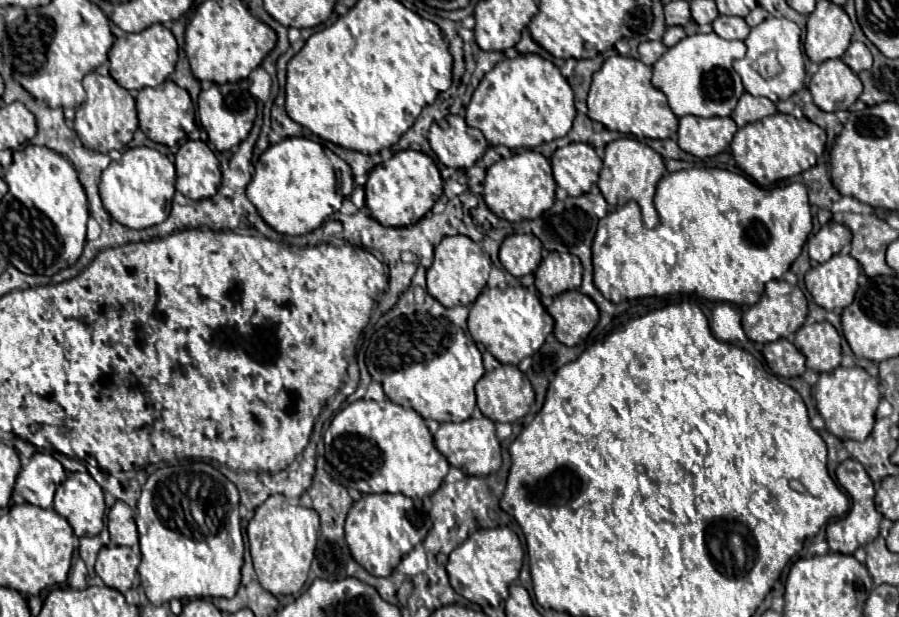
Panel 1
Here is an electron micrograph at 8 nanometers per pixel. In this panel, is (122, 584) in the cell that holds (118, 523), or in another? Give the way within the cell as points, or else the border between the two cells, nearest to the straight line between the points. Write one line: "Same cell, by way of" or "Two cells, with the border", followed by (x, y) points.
Two cells, with the border (111, 545), (137, 548)

